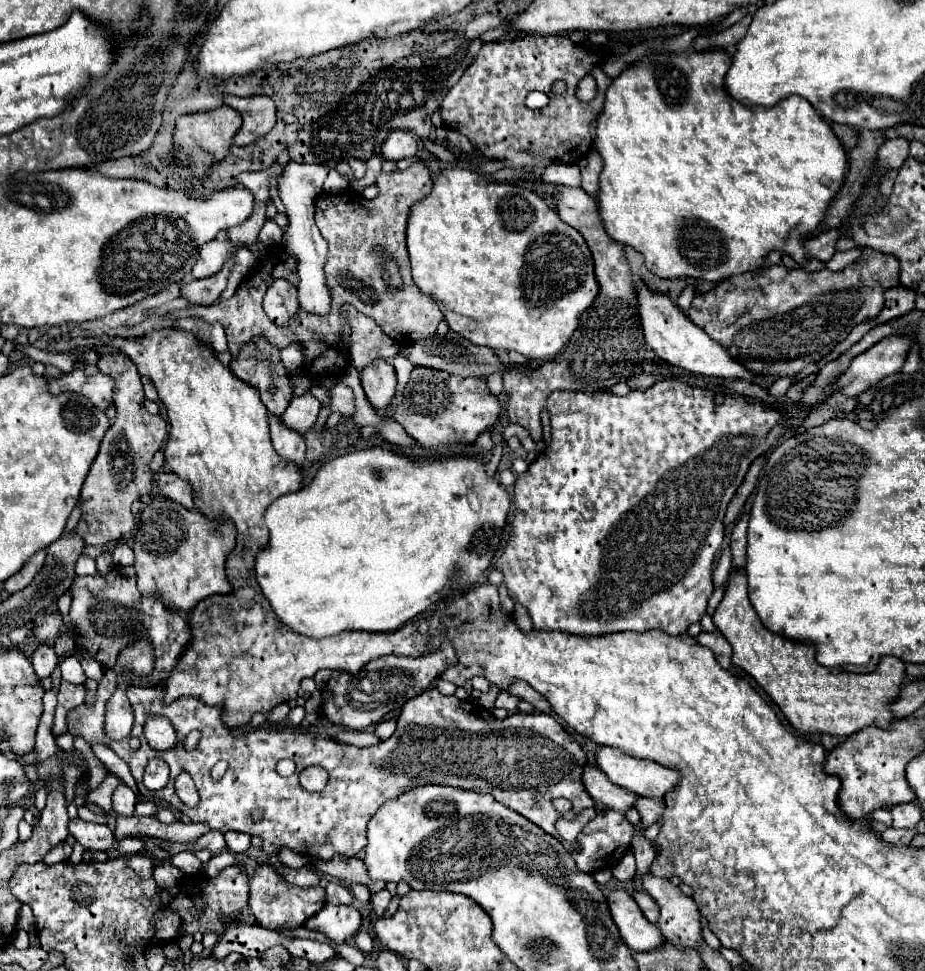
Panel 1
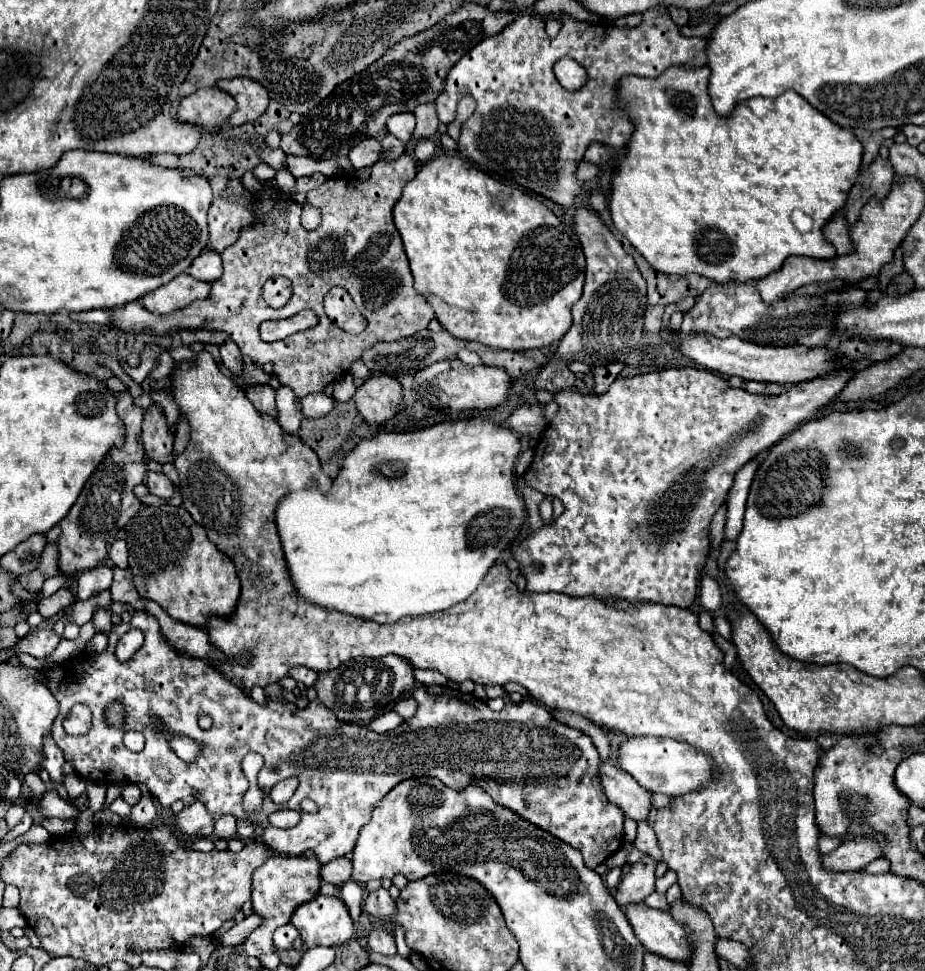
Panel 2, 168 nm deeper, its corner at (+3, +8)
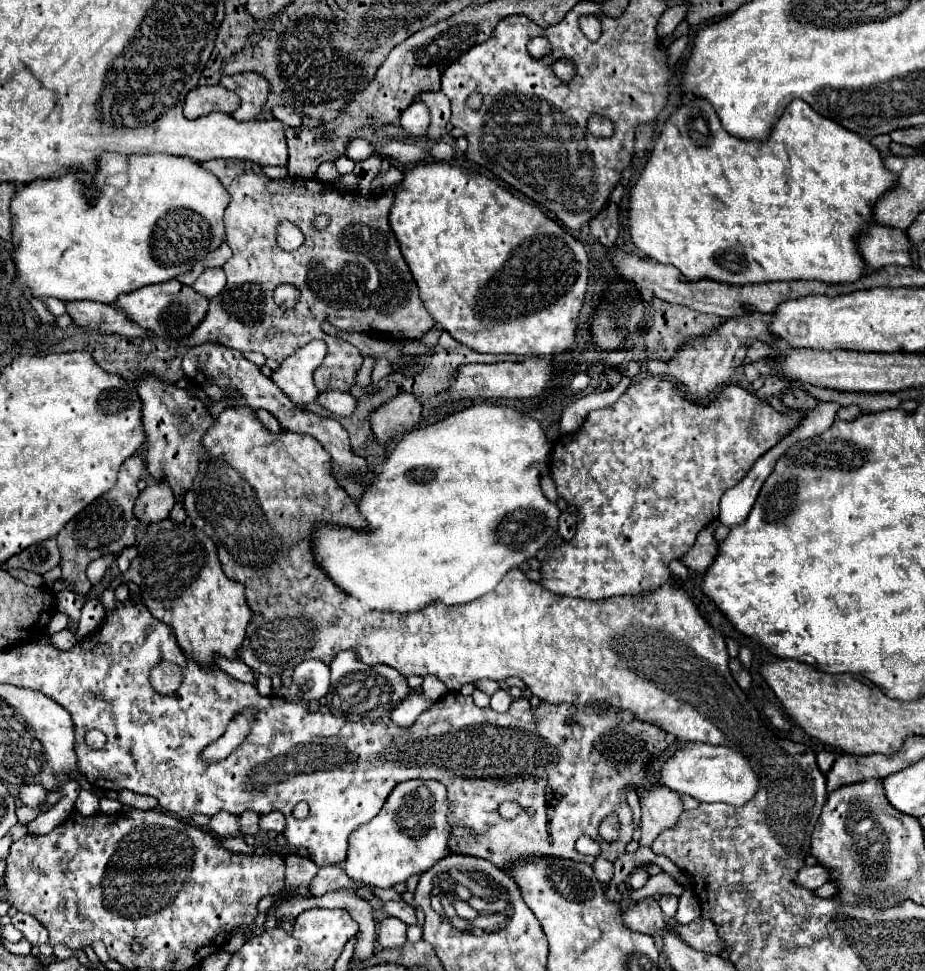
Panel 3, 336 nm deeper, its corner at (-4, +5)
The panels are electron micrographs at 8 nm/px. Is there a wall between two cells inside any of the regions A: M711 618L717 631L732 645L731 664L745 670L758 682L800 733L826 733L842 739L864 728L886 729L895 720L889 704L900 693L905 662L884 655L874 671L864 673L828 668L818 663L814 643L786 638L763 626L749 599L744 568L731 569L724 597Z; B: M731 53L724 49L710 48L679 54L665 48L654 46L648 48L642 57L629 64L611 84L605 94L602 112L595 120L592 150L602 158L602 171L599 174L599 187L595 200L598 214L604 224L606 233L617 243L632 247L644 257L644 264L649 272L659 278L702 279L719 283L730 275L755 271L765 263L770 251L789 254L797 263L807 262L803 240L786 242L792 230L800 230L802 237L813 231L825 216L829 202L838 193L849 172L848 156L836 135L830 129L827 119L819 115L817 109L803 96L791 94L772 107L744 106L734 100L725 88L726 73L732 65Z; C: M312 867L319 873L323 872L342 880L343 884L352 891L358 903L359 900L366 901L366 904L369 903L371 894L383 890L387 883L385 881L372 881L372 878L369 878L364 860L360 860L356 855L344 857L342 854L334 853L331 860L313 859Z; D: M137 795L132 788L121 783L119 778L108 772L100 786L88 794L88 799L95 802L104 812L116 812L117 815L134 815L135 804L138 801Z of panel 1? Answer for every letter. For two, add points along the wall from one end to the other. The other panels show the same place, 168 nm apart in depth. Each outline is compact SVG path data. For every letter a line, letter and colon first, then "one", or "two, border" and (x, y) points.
A: one
B: one
C: two, border (348, 886), (352, 882), (358, 882), (364, 884), (371, 893)
D: two, border (120, 782), (110, 796), (110, 803), (113, 809)

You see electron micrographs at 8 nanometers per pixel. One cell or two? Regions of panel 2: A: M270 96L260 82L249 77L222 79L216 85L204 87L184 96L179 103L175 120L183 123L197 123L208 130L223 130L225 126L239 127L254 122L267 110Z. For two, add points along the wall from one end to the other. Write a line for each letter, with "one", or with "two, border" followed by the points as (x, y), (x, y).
A: two, border (216, 84), (224, 89), (235, 102), (235, 108), (227, 118), (227, 125)

